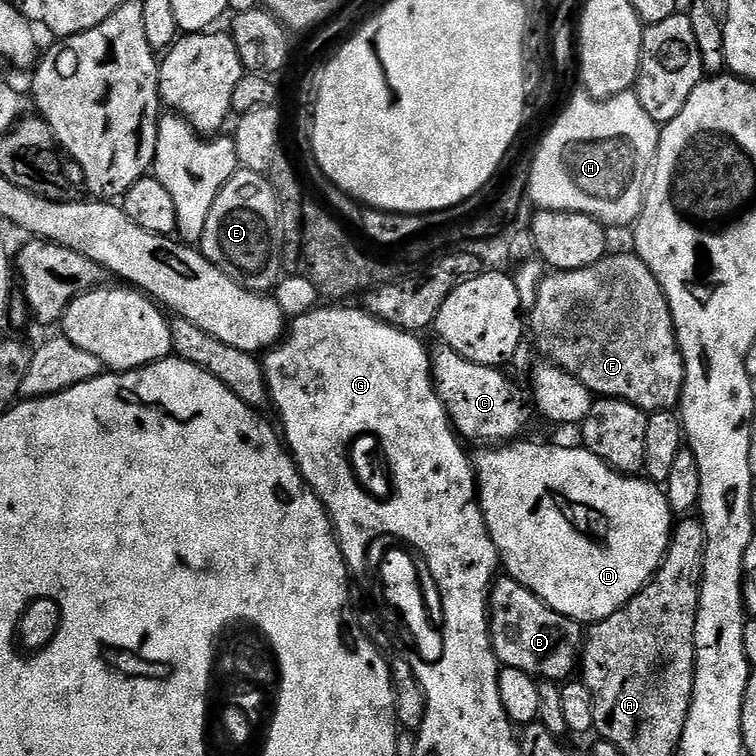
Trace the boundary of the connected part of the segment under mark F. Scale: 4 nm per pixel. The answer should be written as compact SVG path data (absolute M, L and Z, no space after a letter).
M631 251L628 252L620 252L617 256L615 254L606 255L594 266L583 268L582 270L574 270L573 272L553 271L551 274L548 274L552 276L546 277L541 282L540 289L536 292L536 301L532 304L530 336L536 339L536 348L544 355L541 357L547 363L553 364L556 368L560 368L563 372L570 374L574 378L578 378L578 382L582 382L582 386L586 386L586 390L590 390L593 397L625 400L649 414L654 412L670 412L679 409L680 395L684 385L684 359L676 341L674 318L670 314L670 306L666 302L666 294L662 290L658 278L654 278L654 274L650 274L650 266L646 266L646 262L642 262L640 256L633 254Z

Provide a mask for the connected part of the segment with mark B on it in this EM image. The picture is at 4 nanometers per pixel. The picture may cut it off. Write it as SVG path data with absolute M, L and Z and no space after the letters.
M504 574L493 583L490 593L490 631L492 634L492 649L501 665L514 670L522 670L526 674L539 678L544 682L564 682L571 672L575 673L582 651L582 628L575 620L566 618L546 606L530 590Z

